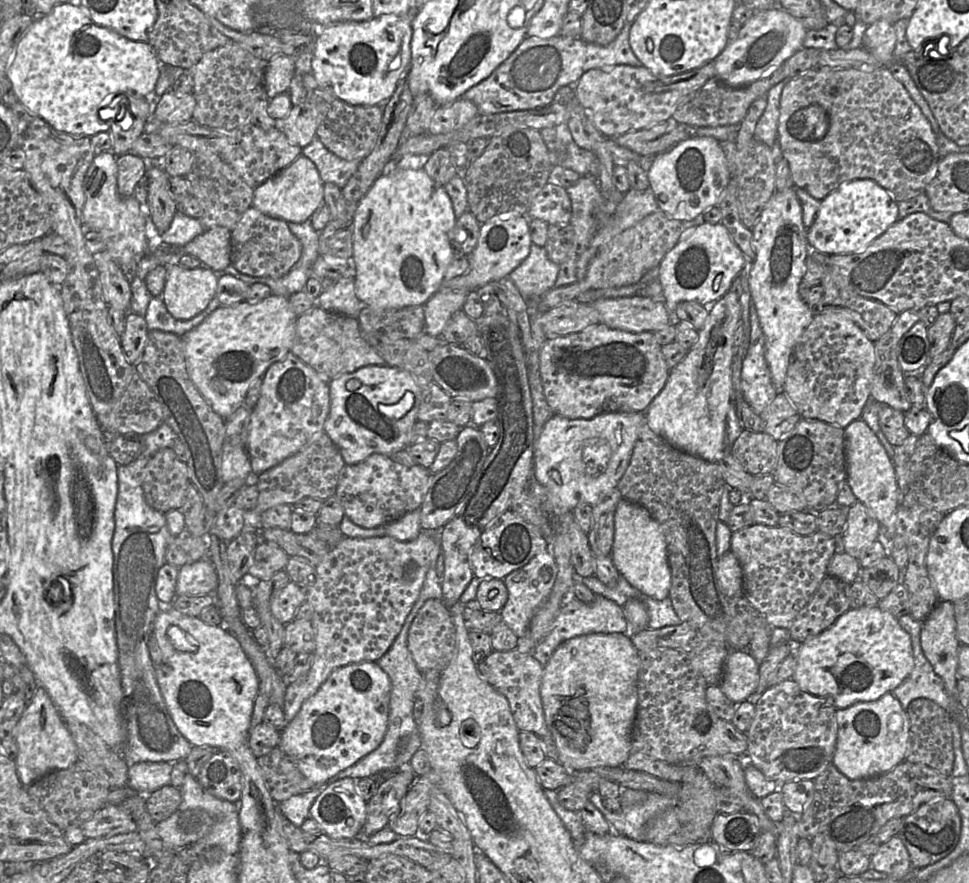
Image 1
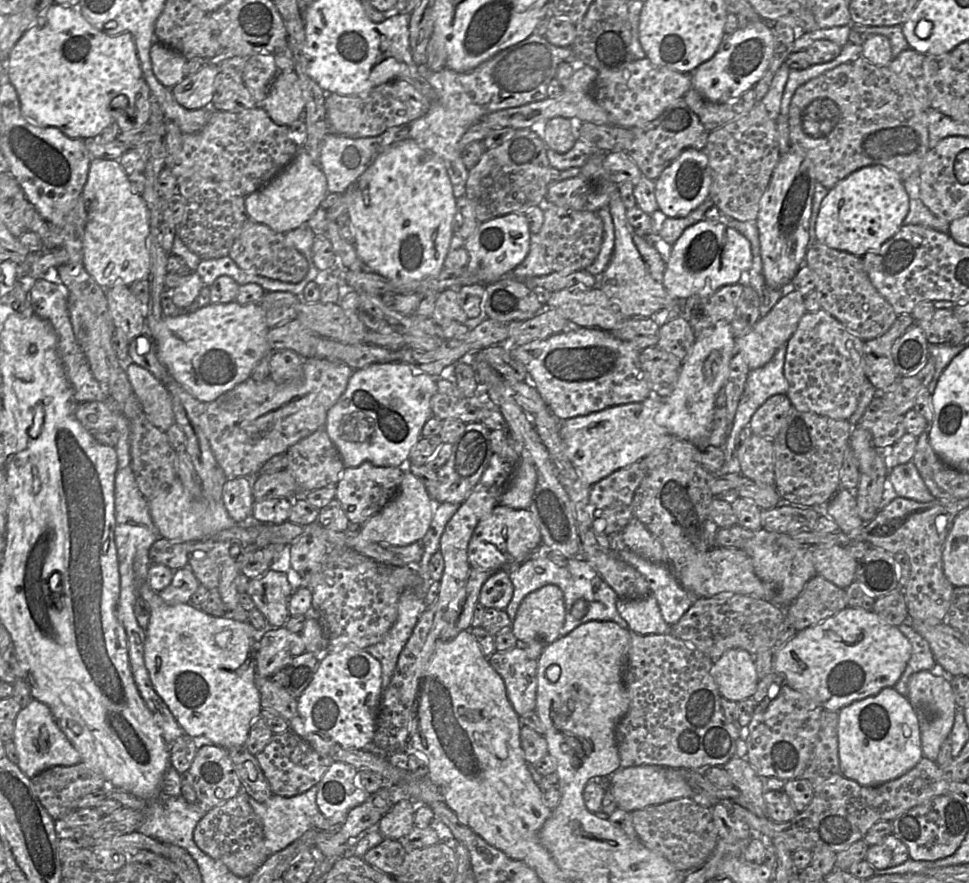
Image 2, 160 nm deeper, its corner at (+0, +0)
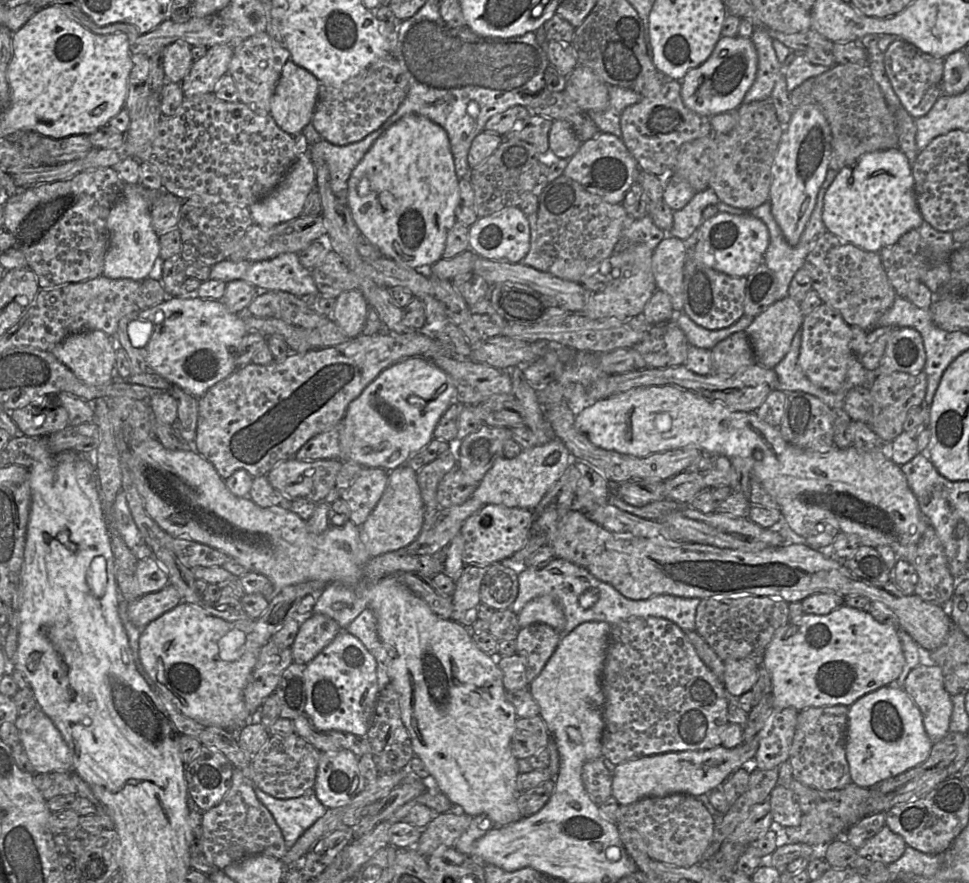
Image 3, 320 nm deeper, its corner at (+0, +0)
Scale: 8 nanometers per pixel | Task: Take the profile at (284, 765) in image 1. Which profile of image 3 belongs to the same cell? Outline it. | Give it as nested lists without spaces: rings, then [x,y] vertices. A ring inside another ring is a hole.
[[[296,733],[270,735],[265,746],[251,760],[252,784],[275,798],[299,797],[314,786],[319,756],[320,752]]]

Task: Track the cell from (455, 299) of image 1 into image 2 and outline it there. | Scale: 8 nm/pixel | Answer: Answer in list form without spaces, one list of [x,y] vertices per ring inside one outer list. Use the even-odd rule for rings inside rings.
[[[512,212],[478,224],[465,240],[468,251],[466,269],[478,278],[478,283],[488,285],[511,274],[521,264],[530,250],[531,231],[525,214]]]

